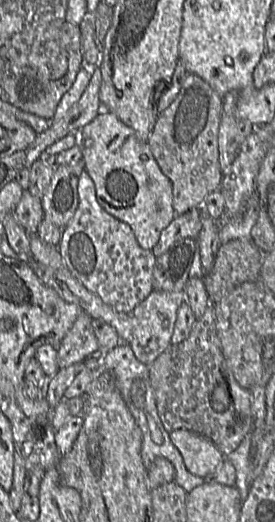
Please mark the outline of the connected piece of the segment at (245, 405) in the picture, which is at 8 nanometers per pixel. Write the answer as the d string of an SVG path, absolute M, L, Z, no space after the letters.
M210 303L205 310L203 316L195 322L189 336L180 343L171 344L163 353L161 353L150 365L148 366L148 380L155 394L155 401L157 406L158 415L160 420L170 434L171 432L179 429L185 429L195 432L201 436L204 436L211 440L219 451L227 456L233 452L240 445L245 436L250 433L252 428L252 414L251 414L251 391L241 387L234 378L231 370L228 368L226 360L224 358L221 342L217 336L216 324L215 324L215 310L214 304Z

